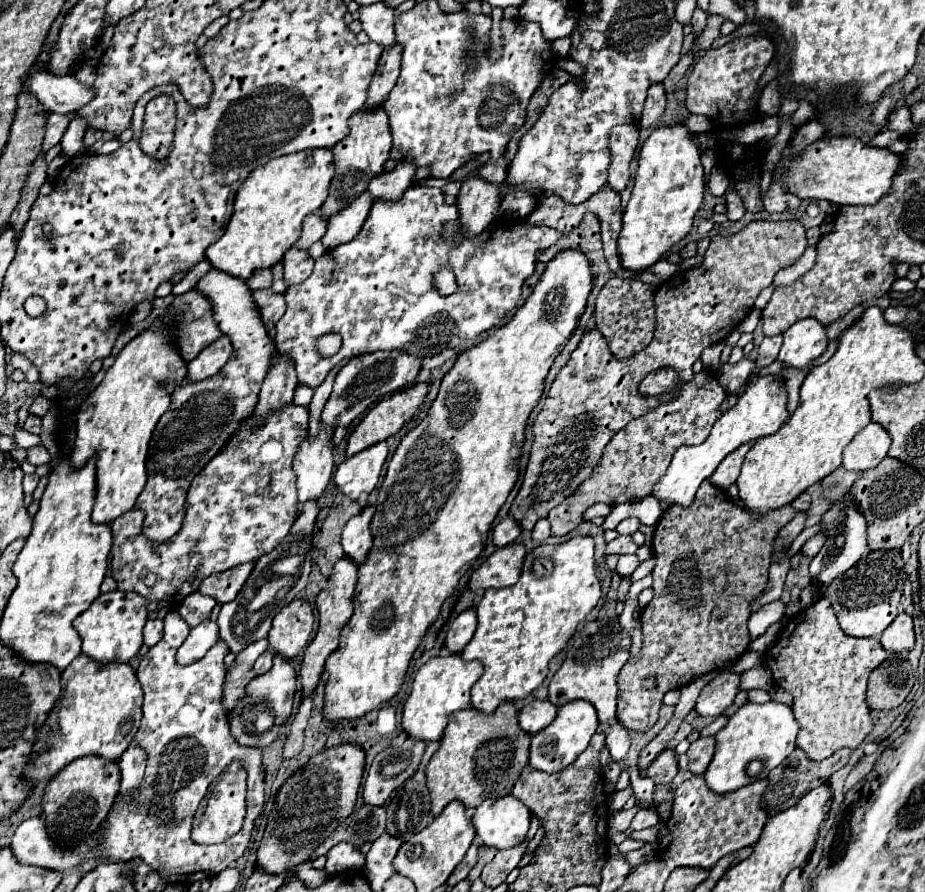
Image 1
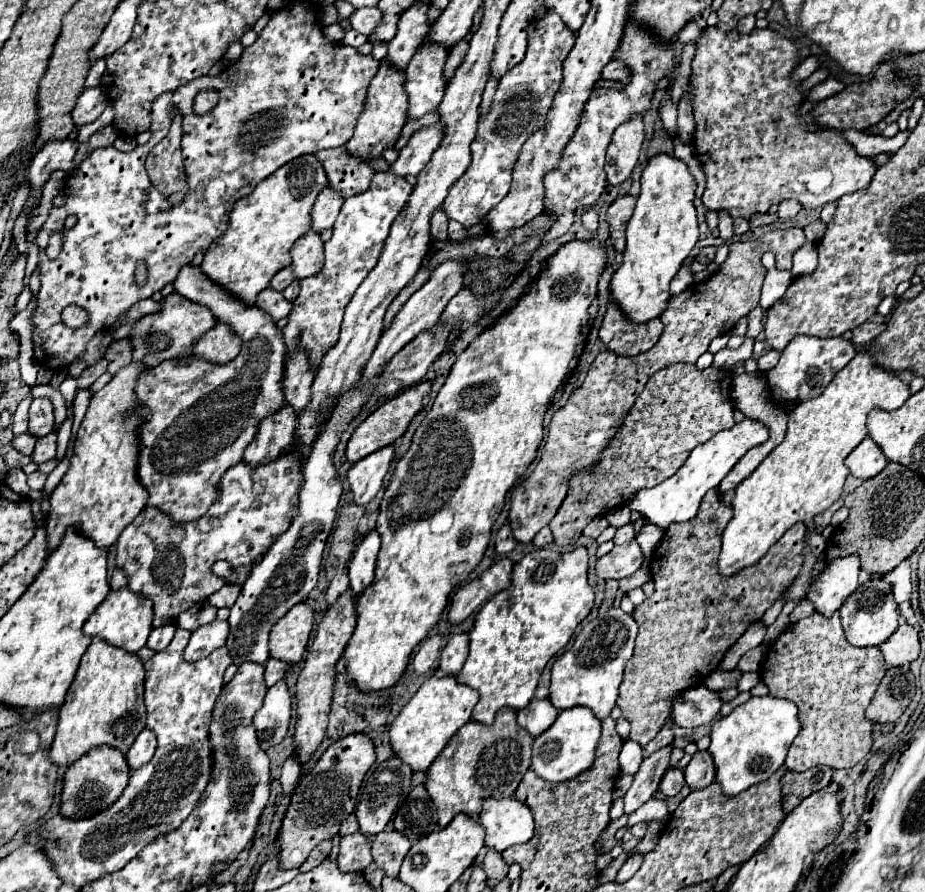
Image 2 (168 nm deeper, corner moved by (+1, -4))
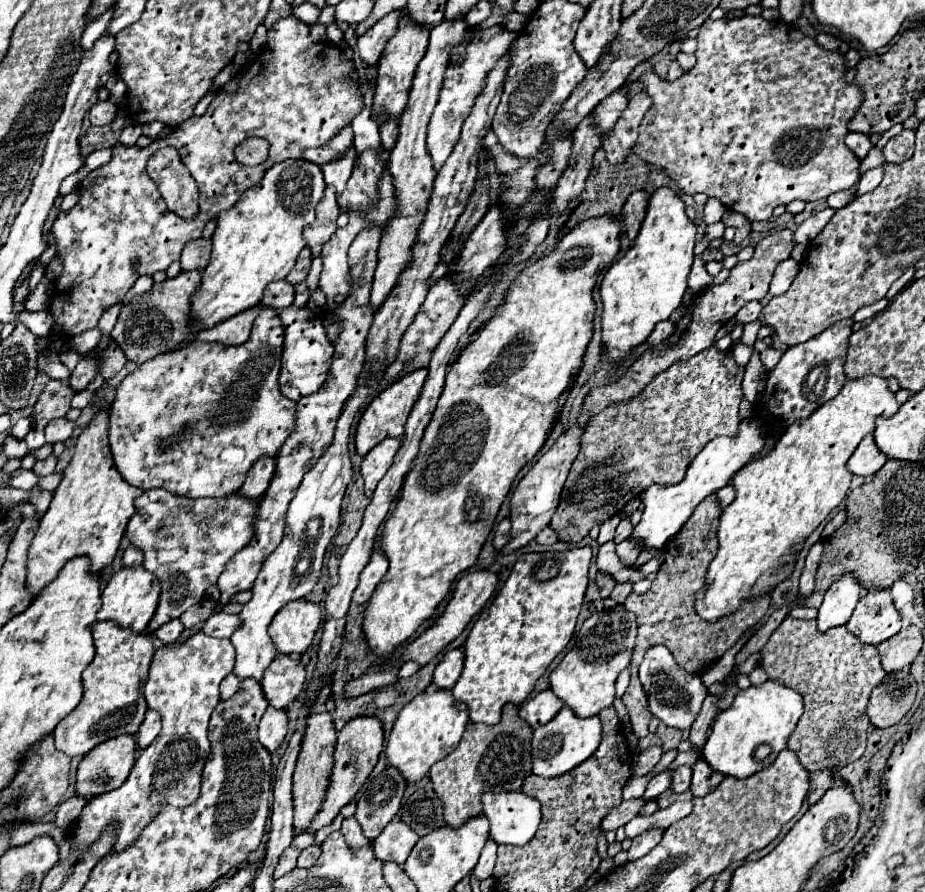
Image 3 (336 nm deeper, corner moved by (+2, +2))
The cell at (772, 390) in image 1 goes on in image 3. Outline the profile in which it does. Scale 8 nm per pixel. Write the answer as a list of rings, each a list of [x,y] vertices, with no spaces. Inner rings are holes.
[[[755,417],[743,419],[741,429],[737,437],[717,437],[713,439],[689,465],[687,475],[681,483],[673,487],[659,487],[651,485],[645,493],[641,493],[641,501],[645,503],[643,509],[643,519],[635,525],[631,533],[631,541],[639,551],[649,551],[649,549],[663,549],[679,531],[681,527],[689,521],[693,515],[695,507],[709,495],[717,493],[725,485],[731,483],[737,471],[741,471],[749,461],[753,461],[753,455],[757,455],[763,449],[767,431],[763,423]]]

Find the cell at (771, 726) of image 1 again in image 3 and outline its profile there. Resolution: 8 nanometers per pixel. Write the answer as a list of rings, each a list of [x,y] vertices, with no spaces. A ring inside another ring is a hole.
[[[771,679],[757,687],[751,685],[749,689],[739,691],[733,699],[733,705],[715,717],[711,735],[703,747],[703,757],[715,771],[733,775],[737,779],[745,779],[757,771],[763,771],[787,747],[787,739],[801,713],[803,699],[795,689]]]

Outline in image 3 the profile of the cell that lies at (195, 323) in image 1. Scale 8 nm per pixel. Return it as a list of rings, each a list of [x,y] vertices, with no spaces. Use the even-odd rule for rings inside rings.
[[[181,271],[177,277],[155,283],[149,293],[137,295],[133,297],[133,301],[123,305],[119,319],[111,331],[111,339],[119,343],[129,361],[141,365],[157,355],[171,351],[179,343],[195,339],[195,335],[189,331],[189,301],[197,291],[199,281],[199,271]]]

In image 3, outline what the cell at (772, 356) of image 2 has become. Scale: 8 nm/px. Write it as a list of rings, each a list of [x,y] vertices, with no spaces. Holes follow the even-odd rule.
[[[769,347],[769,349],[763,349],[763,351],[761,351],[761,363],[763,363],[767,369],[773,369],[773,367],[779,363],[779,359],[781,359],[781,351],[779,351],[779,349]]]

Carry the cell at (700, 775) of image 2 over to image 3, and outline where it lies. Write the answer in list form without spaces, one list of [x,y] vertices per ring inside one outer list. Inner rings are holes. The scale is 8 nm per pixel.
[[[699,759],[693,765],[693,781],[691,781],[691,793],[695,797],[703,797],[709,795],[721,781],[725,779],[725,775],[719,775],[717,771],[713,771],[703,759]]]

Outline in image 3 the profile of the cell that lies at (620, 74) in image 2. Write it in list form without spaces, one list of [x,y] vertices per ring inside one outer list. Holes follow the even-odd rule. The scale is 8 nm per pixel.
[[[745,15],[739,19],[719,19],[719,21],[707,19],[699,27],[697,43],[699,43],[699,47],[695,51],[697,63],[691,71],[685,71],[679,79],[667,81],[667,79],[657,77],[655,73],[645,73],[641,77],[649,97],[653,99],[651,109],[647,111],[647,115],[643,117],[643,121],[639,125],[639,139],[633,147],[633,153],[641,161],[663,167],[667,171],[667,175],[671,177],[671,181],[685,195],[693,197],[697,193],[705,193],[709,197],[715,197],[727,209],[745,215],[749,221],[765,221],[771,217],[771,213],[777,205],[789,205],[795,199],[801,199],[801,201],[827,199],[831,193],[849,189],[859,181],[859,159],[847,149],[843,139],[849,133],[847,131],[849,119],[855,115],[855,111],[863,103],[863,89],[857,83],[845,81],[845,55],[841,55],[839,51],[831,53],[831,51],[819,47],[815,39],[807,37],[799,29],[793,29],[791,25],[783,23],[781,19],[779,21],[765,21],[763,17],[751,17],[751,15]]]

